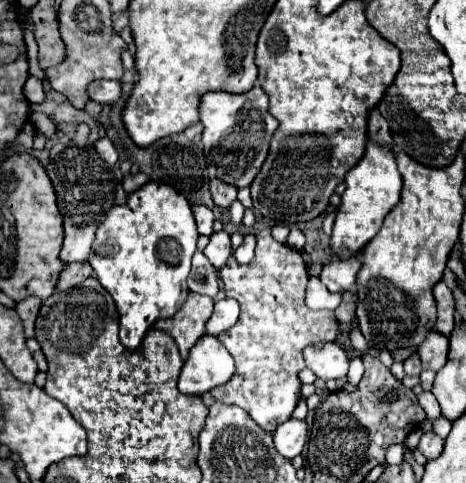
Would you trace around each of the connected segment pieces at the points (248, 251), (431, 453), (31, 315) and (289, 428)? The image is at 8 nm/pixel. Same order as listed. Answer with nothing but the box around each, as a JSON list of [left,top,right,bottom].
[[233,232,255,262],[419,432,443,460],[17,296,41,336],[273,418,307,458]]

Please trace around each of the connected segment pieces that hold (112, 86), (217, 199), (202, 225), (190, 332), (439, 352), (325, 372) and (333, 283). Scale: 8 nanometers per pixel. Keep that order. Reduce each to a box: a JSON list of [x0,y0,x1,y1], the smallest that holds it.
[[89,80,121,106],[211,178,237,208],[193,206,213,236],[153,292,213,360],[417,330,449,372],[303,342,349,380],[319,256,361,292]]

